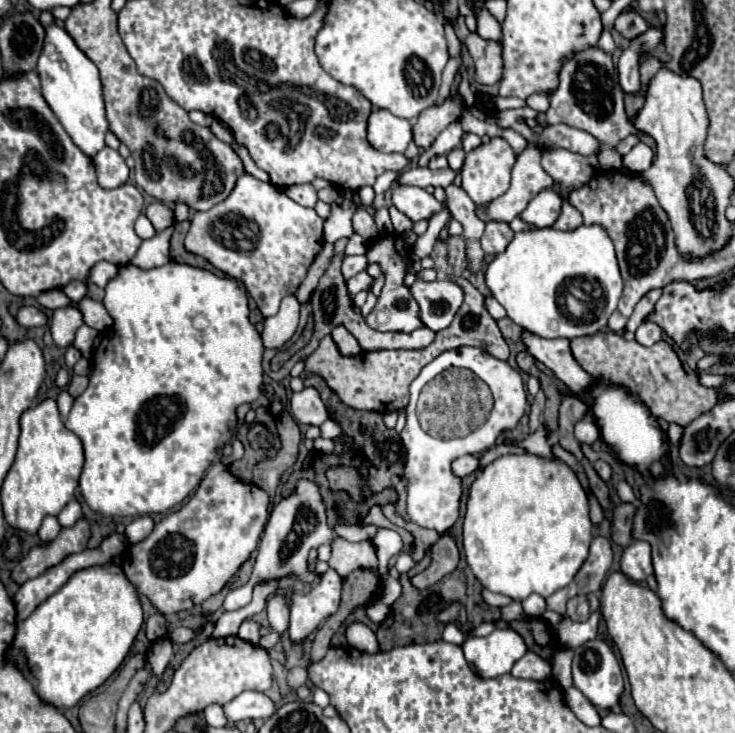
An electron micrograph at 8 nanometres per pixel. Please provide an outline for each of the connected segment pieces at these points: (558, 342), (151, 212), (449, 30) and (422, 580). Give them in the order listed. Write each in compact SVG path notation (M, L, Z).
M524 329L520 333L520 341L526 345L526 351L544 363L572 393L582 393L594 385L594 379L572 357L566 339L544 339Z
M160 201L150 203L146 207L146 217L152 221L156 231L162 231L162 229L166 229L174 223L174 211L170 207L166 207L164 203L160 203Z
M444 23L444 27L446 27L446 39L448 39L448 51L450 51L450 55L458 55L458 53L462 51L462 43L460 43L460 39L456 37L456 33L454 33L454 27L452 27L450 23Z
M444 535L432 547L432 563L430 563L430 567L424 569L422 573L414 575L412 585L416 589L432 587L444 575L454 571L456 565L458 565L458 547L456 547L456 543L454 543L454 539L450 535Z

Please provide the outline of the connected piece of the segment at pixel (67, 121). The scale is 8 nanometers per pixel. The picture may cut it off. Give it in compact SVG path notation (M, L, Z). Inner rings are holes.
M58 25L44 27L44 49L38 59L38 75L42 81L42 95L50 109L60 119L72 141L88 155L94 157L104 147L104 133L108 131L102 85L96 65L76 47L72 37Z

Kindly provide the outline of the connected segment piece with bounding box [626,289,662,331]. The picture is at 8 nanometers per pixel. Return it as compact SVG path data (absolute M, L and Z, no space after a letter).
M652 289L652 291L648 291L648 293L636 303L634 313L632 313L632 317L630 317L628 325L626 325L628 331L636 331L636 329L638 329L638 325L642 323L642 319L654 309L654 303L658 301L660 295L662 295L662 289Z

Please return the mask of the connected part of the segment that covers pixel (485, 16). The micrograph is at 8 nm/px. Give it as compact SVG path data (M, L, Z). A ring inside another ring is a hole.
M474 1L474 11L476 11L476 21L478 21L478 35L482 39L492 39L492 41L502 41L502 27L498 19L486 9L484 1Z

